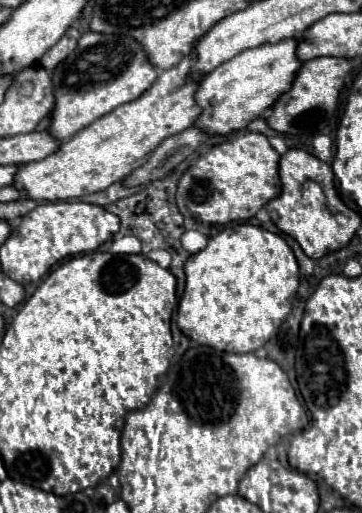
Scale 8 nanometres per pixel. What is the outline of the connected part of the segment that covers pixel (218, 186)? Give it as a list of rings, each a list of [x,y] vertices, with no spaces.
[[[242,130],[230,134],[183,173],[177,187],[179,211],[195,221],[201,219],[215,225],[255,217],[265,203],[281,193],[279,157],[263,133]]]

